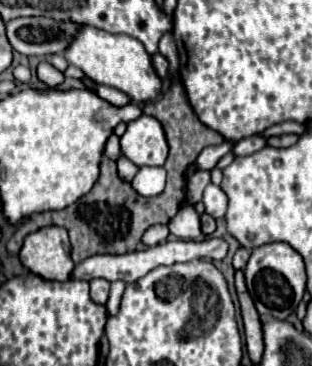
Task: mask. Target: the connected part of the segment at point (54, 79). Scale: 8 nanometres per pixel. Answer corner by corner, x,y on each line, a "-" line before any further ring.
47,61
39,63
39,67
37,67
37,77
39,77
45,85
49,85
49,87
55,87
55,85
59,85
59,83
63,81
63,73
57,71
57,69
55,69
51,63
47,63

